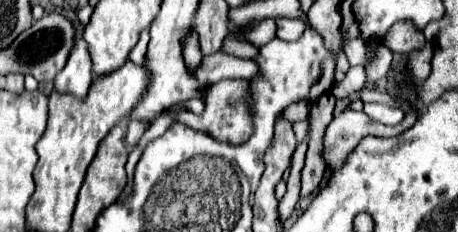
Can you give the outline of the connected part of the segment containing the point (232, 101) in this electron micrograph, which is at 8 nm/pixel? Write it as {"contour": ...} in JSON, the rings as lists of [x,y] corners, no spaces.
{"contour":[[[220,80],[208,88],[206,112],[202,116],[192,114],[190,110],[176,110],[174,122],[184,122],[186,126],[192,126],[192,130],[206,130],[206,134],[212,134],[212,138],[238,146],[240,142],[246,142],[252,136],[252,106],[246,106],[246,94],[248,80]]]}

